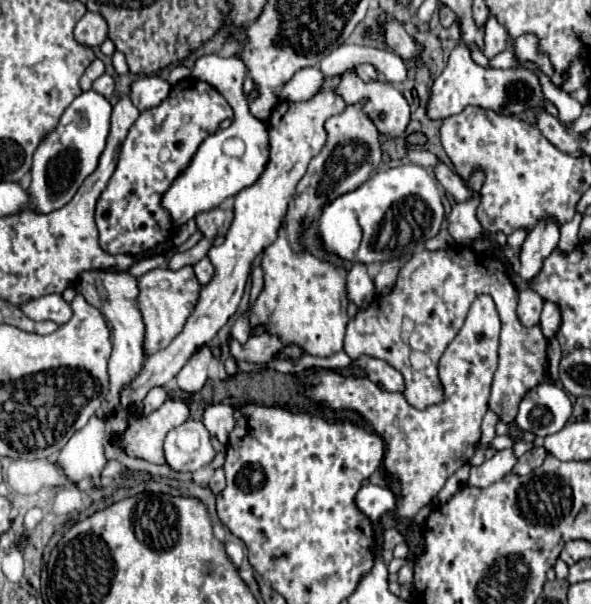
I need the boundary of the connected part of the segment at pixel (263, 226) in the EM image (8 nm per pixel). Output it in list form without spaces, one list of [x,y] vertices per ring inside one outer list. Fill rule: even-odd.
[[[326,76],[322,90],[316,92],[306,102],[280,102],[274,112],[268,118],[268,132],[270,132],[270,164],[266,166],[266,172],[260,176],[260,180],[238,192],[236,204],[234,204],[234,222],[230,230],[226,232],[226,240],[222,246],[212,246],[208,252],[208,258],[212,260],[216,274],[214,280],[200,290],[200,300],[190,314],[186,328],[160,352],[148,356],[144,360],[142,370],[134,376],[130,384],[126,384],[120,392],[120,408],[122,410],[136,410],[136,406],[144,400],[144,396],[154,386],[168,386],[174,382],[176,374],[182,370],[182,366],[188,362],[188,358],[206,342],[210,342],[222,326],[228,324],[228,320],[234,316],[240,298],[244,294],[244,286],[250,274],[252,260],[276,240],[276,232],[286,216],[288,202],[292,200],[296,192],[296,184],[306,172],[308,162],[322,150],[326,144],[326,130],[324,122],[330,116],[342,114],[346,110],[346,102],[340,94],[336,94],[336,88],[342,80],[340,76]]]

